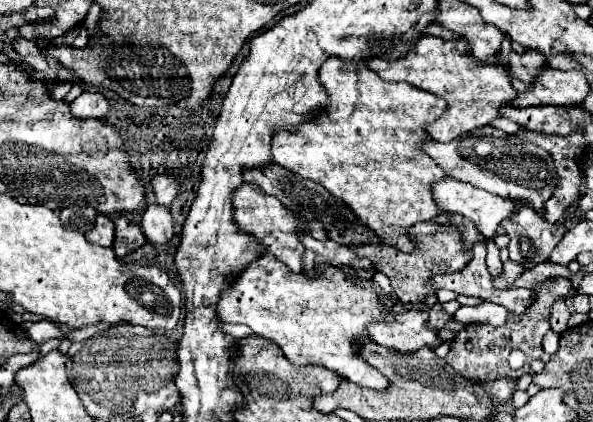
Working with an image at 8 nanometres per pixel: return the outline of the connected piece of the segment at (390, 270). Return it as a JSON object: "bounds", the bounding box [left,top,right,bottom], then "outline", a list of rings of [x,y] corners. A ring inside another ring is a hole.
{"bounds":[353,221,471,303],"outline":[[[425,221],[425,223],[417,223],[415,227],[411,227],[411,233],[417,235],[417,239],[421,243],[419,249],[415,249],[413,253],[397,251],[397,247],[385,245],[385,243],[361,245],[353,251],[359,257],[371,259],[375,269],[383,271],[391,279],[391,287],[393,287],[395,297],[399,297],[405,303],[423,303],[425,297],[433,293],[433,285],[429,283],[429,279],[433,275],[457,273],[457,271],[465,269],[465,265],[471,261],[471,251],[465,249],[463,239],[461,239],[461,231],[457,231],[457,227],[453,227],[451,223]]]}

